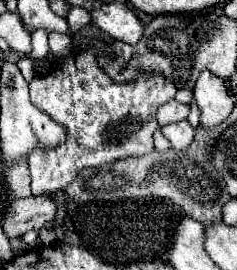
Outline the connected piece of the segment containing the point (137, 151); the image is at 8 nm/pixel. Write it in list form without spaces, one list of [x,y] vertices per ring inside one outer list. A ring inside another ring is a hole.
[[[90,44],[88,50],[80,54],[68,54],[66,58],[60,58],[56,62],[56,74],[46,74],[46,76],[36,76],[30,82],[30,100],[34,106],[44,110],[50,118],[60,122],[62,126],[68,128],[68,138],[62,146],[56,150],[34,150],[30,154],[30,176],[32,176],[32,196],[52,196],[64,186],[68,186],[76,172],[80,168],[98,168],[104,164],[110,164],[118,158],[128,158],[128,156],[142,156],[154,150],[152,144],[152,134],[160,128],[156,120],[158,106],[164,102],[172,100],[176,94],[174,82],[170,82],[164,74],[154,74],[154,72],[138,72],[138,76],[130,82],[114,82],[100,66],[98,66],[98,54],[94,44]]]

